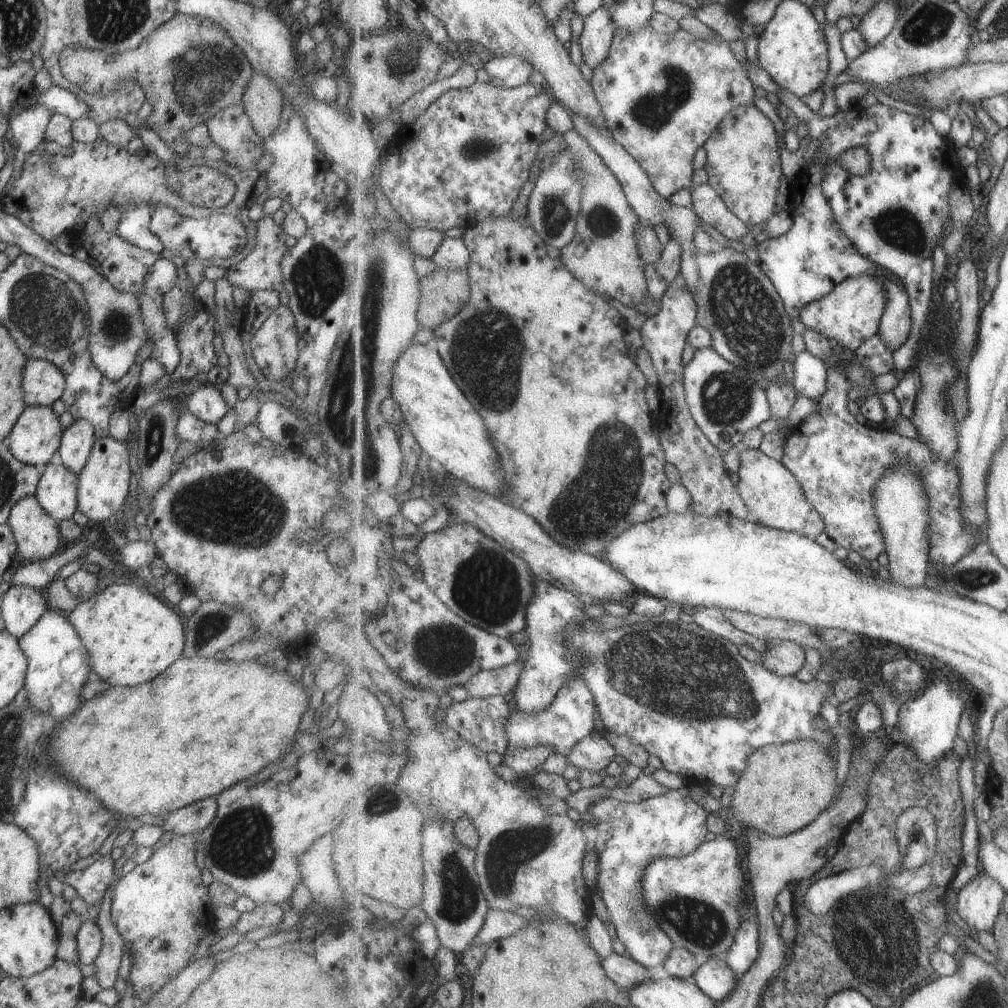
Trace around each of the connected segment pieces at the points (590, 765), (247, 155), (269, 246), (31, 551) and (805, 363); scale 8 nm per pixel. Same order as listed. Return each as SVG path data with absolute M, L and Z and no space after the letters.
M589 735L570 752L569 762L580 769L603 772L618 752L606 737Z
M242 103L221 109L204 123L206 124L212 142L217 144L223 151L220 158L221 161L229 166L237 167L241 171L255 170L255 162L257 162L257 159L264 151L262 145L263 140L255 134Z
M261 212L260 218L256 221L256 239L255 246L241 261L224 272L226 282L233 287L241 287L246 291L256 291L265 289L279 293L284 290L284 280L282 279L282 270L280 260L287 254L285 247L286 234L280 224L273 221L271 215Z
M34 494L12 504L6 523L12 530L16 551L29 562L53 555L61 544L58 523L39 506Z
M811 351L793 357L793 368L793 385L799 396L817 401L828 391L829 366Z

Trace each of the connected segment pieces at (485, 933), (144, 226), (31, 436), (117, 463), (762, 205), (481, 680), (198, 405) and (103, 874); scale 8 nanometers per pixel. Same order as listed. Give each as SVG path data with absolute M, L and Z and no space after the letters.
M490 908L484 922L484 927L477 933L477 936L473 937L470 946L489 945L500 938L511 936L529 923L529 920L516 915L512 911Z
M145 203L121 208L120 221L115 233L129 244L152 253L161 253L162 242L150 231L152 211L153 208Z
M26 405L12 426L6 445L19 462L42 467L58 450L62 429L50 406Z
M97 437L93 441L89 458L78 472L77 509L89 520L90 527L97 526L103 520L122 510L123 502L129 491L129 451L124 441L106 437Z
M754 103L730 110L703 147L707 152L707 182L721 195L735 216L757 226L776 215L775 200L779 180L783 176L779 134L775 124Z
M523 656L507 666L479 671L465 684L465 690L467 690L469 698L492 697L495 695L507 696L509 692L515 692L525 665Z
M202 384L191 394L184 395L184 407L202 421L216 424L228 408L221 393L211 384Z
M107 854L100 856L84 869L67 870L62 882L76 890L89 907L99 903L104 892L113 888L114 880L113 861Z

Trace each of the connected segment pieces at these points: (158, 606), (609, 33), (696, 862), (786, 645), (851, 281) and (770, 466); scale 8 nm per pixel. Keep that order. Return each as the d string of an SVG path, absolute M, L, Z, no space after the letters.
M141 582L112 583L95 596L81 601L65 615L77 631L90 660L90 670L109 686L132 687L153 680L176 659L182 656L184 625L177 612L165 606L153 595L153 589Z
M601 6L586 17L584 31L580 36L583 65L595 70L609 56L616 35L617 25L610 17L607 7Z
M717 836L712 841L705 841L686 857L661 857L654 860L646 869L641 882L648 912L658 917L660 928L674 940L675 946L686 948L698 957L701 966L692 980L695 980L703 992L711 995L717 1003L729 998L736 989L740 977L728 963L726 954L736 942L736 929L739 929L742 923L740 905L746 902L743 888L747 884L745 874L739 866L739 852L733 837Z
M773 639L768 642L768 649L762 653L766 666L779 676L794 675L805 667L805 650L803 646L787 639Z
M870 275L849 277L843 283L839 283L828 295L808 304L801 311L800 320L806 329L813 329L855 353L865 340L879 332L886 300L882 279Z
M743 449L739 453L740 466L737 487L748 504L748 509L757 515L756 520L766 527L795 531L815 538L825 532L824 517L809 504L802 484L781 460L767 456L759 449Z

